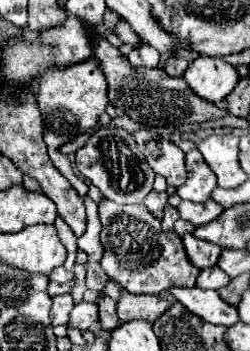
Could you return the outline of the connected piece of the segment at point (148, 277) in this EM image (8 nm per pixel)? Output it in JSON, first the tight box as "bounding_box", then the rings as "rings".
{"bounding_box":[99,199,199,295],"rings":[[[109,199],[99,203],[101,219],[101,245],[103,259],[101,267],[107,277],[121,283],[125,291],[137,295],[157,295],[163,289],[171,287],[195,287],[199,269],[189,261],[181,237],[175,231],[163,231],[161,223],[153,213],[139,205],[117,205]]]}

